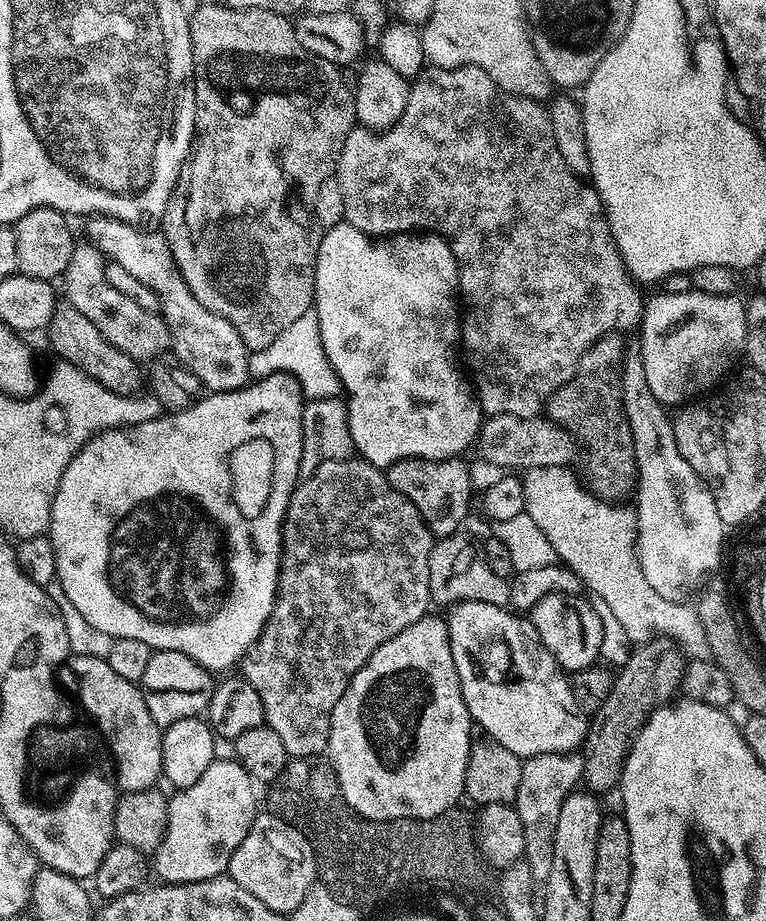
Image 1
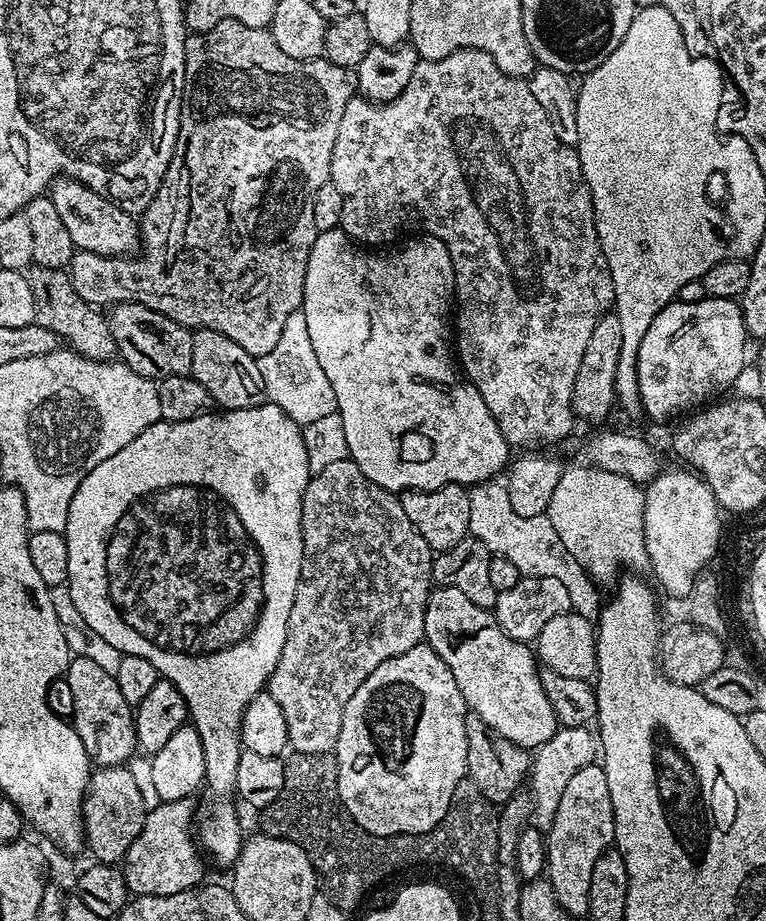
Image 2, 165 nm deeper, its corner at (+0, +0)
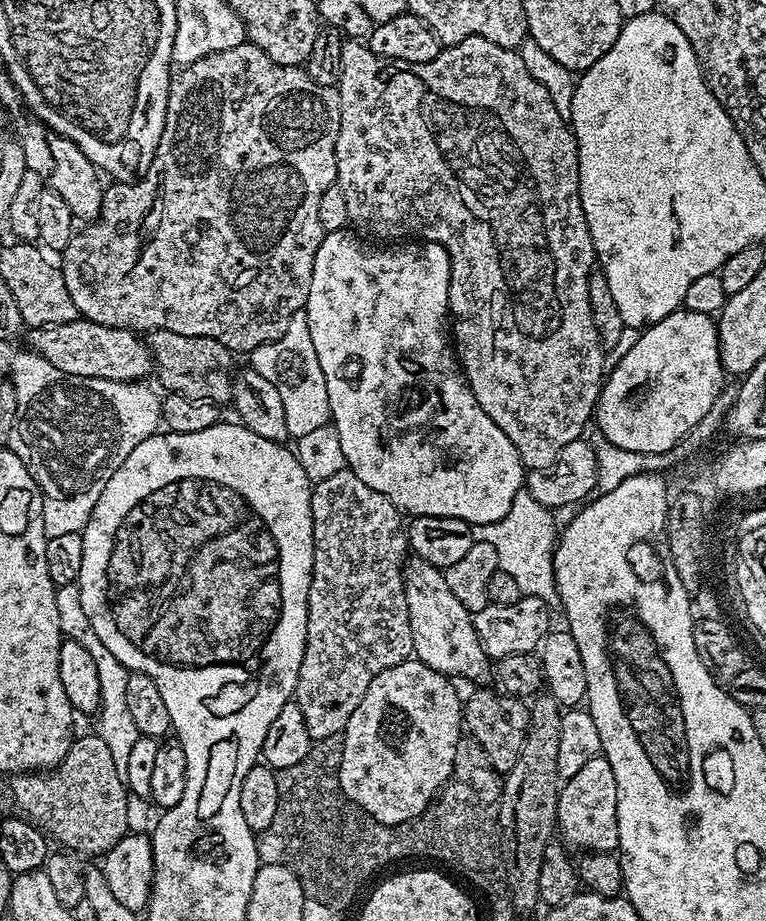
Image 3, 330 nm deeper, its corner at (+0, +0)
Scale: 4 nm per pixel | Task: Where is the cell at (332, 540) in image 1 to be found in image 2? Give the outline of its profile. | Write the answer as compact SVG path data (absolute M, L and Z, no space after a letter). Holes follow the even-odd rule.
M350 458L326 466L326 470L315 473L308 481L305 496L302 498L301 530L304 557L302 558L300 581L298 590L294 594L294 606L290 606L286 640L282 646L282 652L278 654L278 662L268 679L266 690L274 698L274 702L278 702L278 706L282 706L291 751L302 754L322 754L335 749L338 734L342 730L342 714L346 710L346 702L350 702L350 698L354 698L354 690L358 690L358 686L362 686L362 682L366 682L366 678L370 674L374 674L374 670L378 670L378 666L382 662L410 650L415 644L424 640L426 602L434 587L432 583L434 553L432 547L426 542L426 538L422 538L422 534L418 534L418 530L414 530L414 522L410 522L410 518L406 518L406 510L402 510L399 495L370 482L370 478L366 478L366 474L362 474L362 470L358 470L358 466Z

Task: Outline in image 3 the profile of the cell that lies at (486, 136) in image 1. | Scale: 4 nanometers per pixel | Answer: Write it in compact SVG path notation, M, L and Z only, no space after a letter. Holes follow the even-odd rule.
M471 36L457 44L449 44L432 60L427 60L421 64L406 64L403 62L392 62L387 65L385 72L380 72L376 76L376 64L378 58L368 49L367 43L356 38L348 38L340 45L340 79L338 81L338 91L340 93L340 129L338 130L338 142L336 143L336 183L339 184L342 194L346 194L346 210L348 219L353 229L361 233L369 232L372 236L381 236L381 241L388 242L391 236L404 236L400 238L412 238L417 232L421 241L433 240L436 244L442 244L448 251L450 258L450 294L448 295L448 311L451 316L450 332L454 337L454 351L459 359L460 367L464 377L468 380L470 390L474 398L478 398L478 406L494 418L494 426L514 442L514 450L518 450L520 461L524 463L525 469L545 468L558 458L558 450L570 442L581 439L585 435L584 427L590 424L593 419L596 403L600 397L600 389L604 387L606 379L606 348L600 343L600 335L594 326L594 318L590 318L590 282L594 269L597 267L596 251L594 242L590 238L590 230L586 226L586 214L582 210L582 198L580 197L580 163L578 162L578 146L576 136L572 133L569 121L562 114L558 114L558 109L554 107L554 101L550 99L550 94L546 94L542 82L534 82L530 78L530 70L526 70L526 62L522 62L519 51L514 48L503 48L494 42L490 42L481 36Z

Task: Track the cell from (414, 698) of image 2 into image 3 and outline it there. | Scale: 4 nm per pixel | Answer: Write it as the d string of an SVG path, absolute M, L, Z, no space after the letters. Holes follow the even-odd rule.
M410 658L390 670L382 670L382 674L378 674L378 678L374 678L374 682L370 682L362 702L358 702L354 714L350 714L350 722L343 730L344 749L342 749L342 758L340 759L340 789L367 816L376 813L376 816L379 816L381 820L386 820L389 824L400 825L408 820L415 820L416 817L428 809L429 804L436 799L440 789L448 781L452 767L457 764L458 752L456 752L456 747L460 744L460 732L462 736L462 696L456 693L456 688L452 684L455 683L449 677L444 676L430 666L426 666L422 661L415 658Z

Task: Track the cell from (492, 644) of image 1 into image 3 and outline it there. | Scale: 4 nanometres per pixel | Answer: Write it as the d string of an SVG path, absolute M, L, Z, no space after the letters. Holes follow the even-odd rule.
M415 555L403 565L403 569L415 659L449 678L465 676L468 680L476 680L472 682L483 681L480 679L490 672L490 658L482 650L472 625L473 613L468 612L454 594L450 594L443 571Z

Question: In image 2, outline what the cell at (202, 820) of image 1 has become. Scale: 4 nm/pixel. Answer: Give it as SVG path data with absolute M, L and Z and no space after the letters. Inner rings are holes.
M191 799L165 800L149 811L142 834L134 838L122 868L129 893L136 896L169 896L197 887L205 879L204 864L192 853L192 815L196 812L192 803Z

